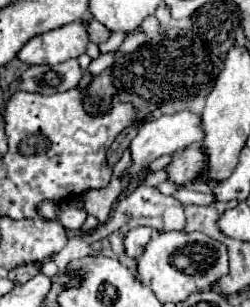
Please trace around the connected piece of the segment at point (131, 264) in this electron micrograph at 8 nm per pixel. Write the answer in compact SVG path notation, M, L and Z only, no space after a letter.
M116 231L115 233L112 233L108 237L108 240L111 244L112 254L115 255L118 258L118 260L128 268L135 268L137 265L137 261L128 257L125 254L123 241L119 236L119 232Z

